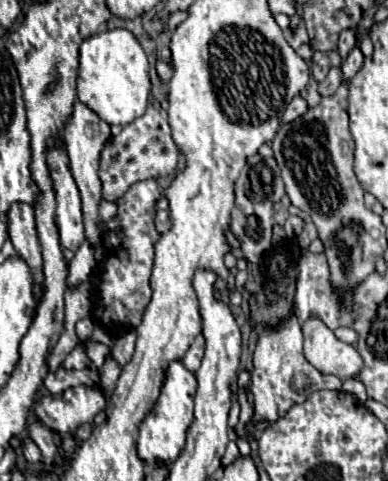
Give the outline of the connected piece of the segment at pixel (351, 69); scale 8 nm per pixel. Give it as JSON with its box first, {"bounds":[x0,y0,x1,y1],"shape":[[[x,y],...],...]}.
{"bounds":[341,46,364,83],"shape":[[[355,46],[348,55],[345,63],[341,66],[343,78],[346,82],[350,83],[351,79],[362,67],[363,61],[364,55],[362,54],[360,48]]]}

